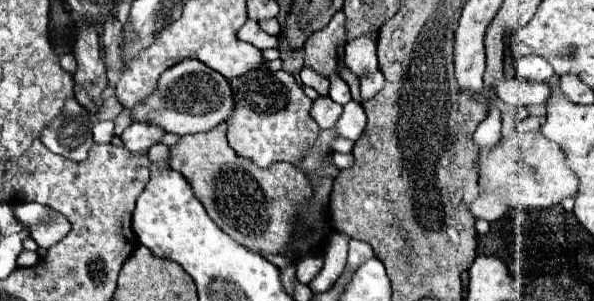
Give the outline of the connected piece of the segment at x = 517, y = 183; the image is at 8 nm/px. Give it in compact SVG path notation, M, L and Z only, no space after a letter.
M540 131L518 133L500 139L490 151L480 151L476 169L484 191L506 191L506 203L510 207L550 207L560 203L564 197L576 195L576 175L564 165L564 153Z

